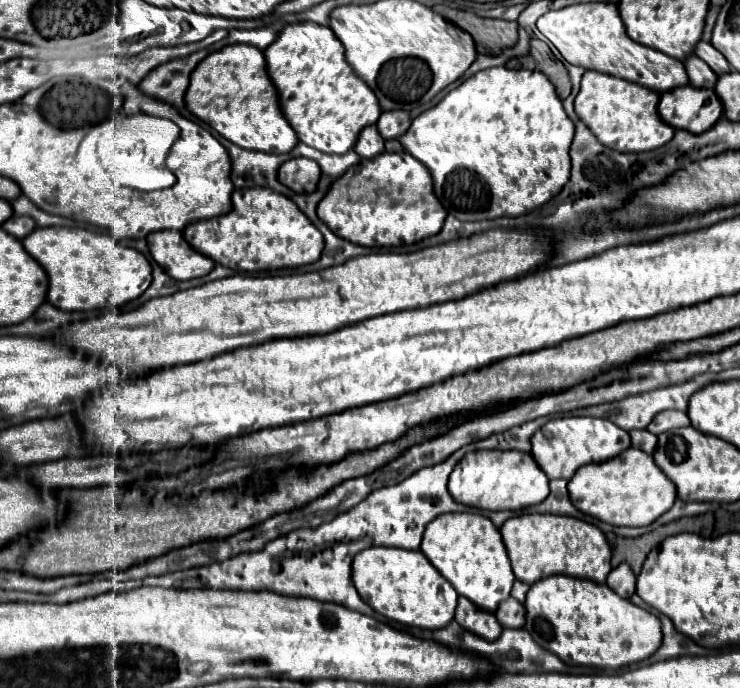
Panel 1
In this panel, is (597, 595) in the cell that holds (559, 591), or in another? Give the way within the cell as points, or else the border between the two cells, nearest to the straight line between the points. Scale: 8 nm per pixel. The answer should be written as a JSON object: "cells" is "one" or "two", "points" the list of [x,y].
{"cells":"one","points":[[578,599],[583,593],[597,601]]}

